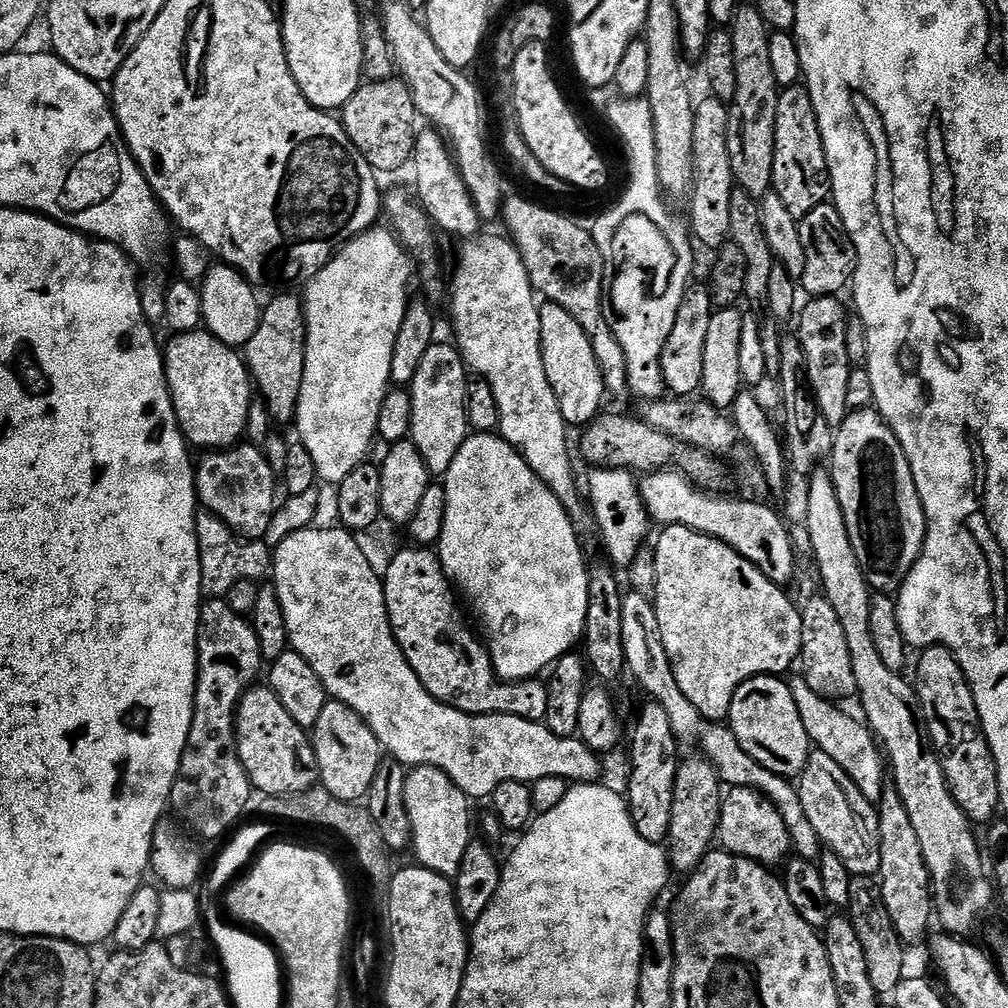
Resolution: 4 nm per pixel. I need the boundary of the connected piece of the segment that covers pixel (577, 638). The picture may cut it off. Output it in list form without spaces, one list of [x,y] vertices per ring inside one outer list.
[[[469,435],[463,446],[458,450],[454,462],[450,462],[450,470],[442,478],[442,483],[446,494],[446,518],[438,541],[438,555],[440,564],[444,567],[444,574],[458,589],[459,595],[461,597],[464,595],[472,603],[472,608],[476,611],[476,616],[480,619],[481,626],[488,631],[486,647],[488,655],[492,658],[492,668],[497,677],[505,682],[528,682],[531,676],[538,675],[543,668],[545,670],[551,669],[557,660],[569,655],[575,649],[572,647],[575,644],[577,647],[584,635],[586,610],[588,609],[588,573],[590,564],[589,561],[584,561],[584,552],[580,549],[581,537],[576,531],[575,524],[566,514],[560,499],[536,477],[534,470],[530,470],[528,463],[499,435]]]

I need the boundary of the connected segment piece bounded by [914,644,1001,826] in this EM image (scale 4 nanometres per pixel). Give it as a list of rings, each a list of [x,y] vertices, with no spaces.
[[[934,644],[934,645],[925,647],[923,649],[923,651],[921,651],[919,653],[919,656],[920,656],[920,661],[918,661],[917,664],[916,664],[916,672],[917,672],[918,675],[920,675],[920,677],[918,677],[917,680],[914,680],[914,687],[916,689],[916,696],[920,699],[920,705],[922,706],[922,710],[924,711],[924,719],[929,721],[929,722],[932,722],[932,721],[935,721],[934,720],[935,716],[941,716],[942,719],[949,720],[949,722],[952,723],[952,724],[935,724],[935,722],[932,722],[932,723],[929,723],[929,725],[928,725],[928,733],[930,734],[930,738],[932,739],[933,746],[935,746],[935,748],[936,748],[936,757],[938,759],[940,759],[940,765],[942,766],[942,770],[944,771],[944,777],[946,778],[946,782],[948,783],[948,788],[952,791],[952,797],[954,798],[954,802],[958,802],[958,806],[960,807],[960,809],[962,809],[963,812],[966,813],[966,815],[968,815],[968,818],[969,818],[969,820],[972,821],[973,825],[980,826],[980,824],[984,824],[984,823],[985,823],[984,825],[987,825],[989,822],[995,821],[997,819],[998,813],[1001,811],[1001,807],[1000,807],[1000,787],[998,786],[998,770],[996,769],[996,763],[994,762],[994,758],[992,757],[992,751],[990,750],[990,746],[988,745],[988,739],[984,736],[984,731],[982,730],[982,726],[980,725],[980,723],[972,722],[972,724],[956,724],[956,723],[959,722],[960,715],[963,714],[964,708],[968,708],[968,710],[975,709],[976,703],[974,702],[974,694],[970,690],[970,686],[968,685],[968,681],[964,679],[964,671],[962,670],[962,666],[956,660],[956,655],[954,653],[952,653],[952,651],[950,651],[949,648],[945,648],[944,645],[942,645],[942,644]]]

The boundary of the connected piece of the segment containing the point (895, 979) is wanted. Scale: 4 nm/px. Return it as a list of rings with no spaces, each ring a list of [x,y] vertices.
[[[852,876],[849,881],[850,910],[848,910],[848,917],[852,921],[854,930],[857,931],[858,938],[861,939],[870,982],[873,983],[877,995],[893,995],[906,974],[904,972],[904,942],[890,921],[885,900],[881,897],[879,883],[871,876]]]

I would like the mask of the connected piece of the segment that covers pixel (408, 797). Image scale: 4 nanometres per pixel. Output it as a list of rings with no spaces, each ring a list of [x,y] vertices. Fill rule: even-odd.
[[[412,768],[405,778],[405,810],[412,827],[411,851],[416,851],[415,863],[437,872],[439,876],[455,878],[462,858],[473,839],[472,820],[468,817],[470,801],[452,779],[437,768]]]

